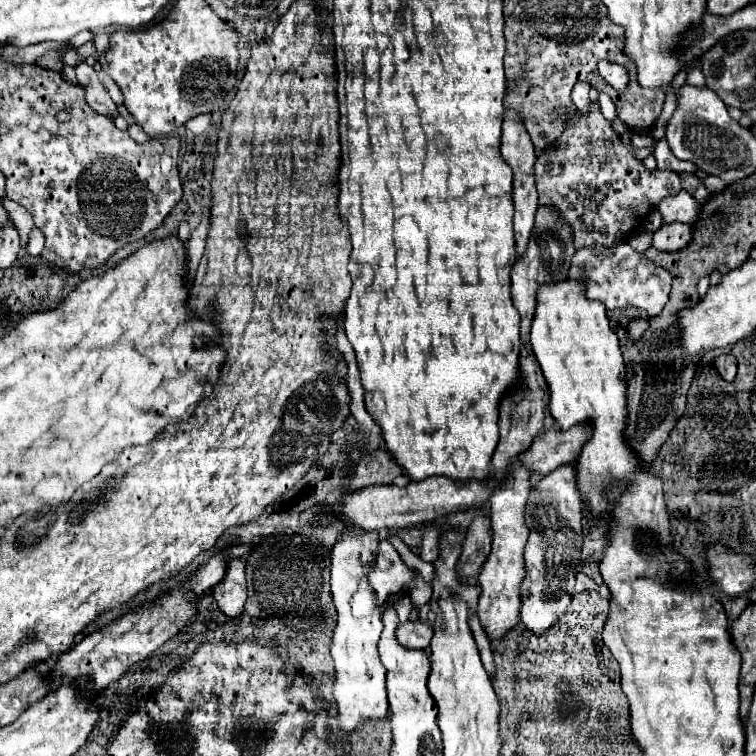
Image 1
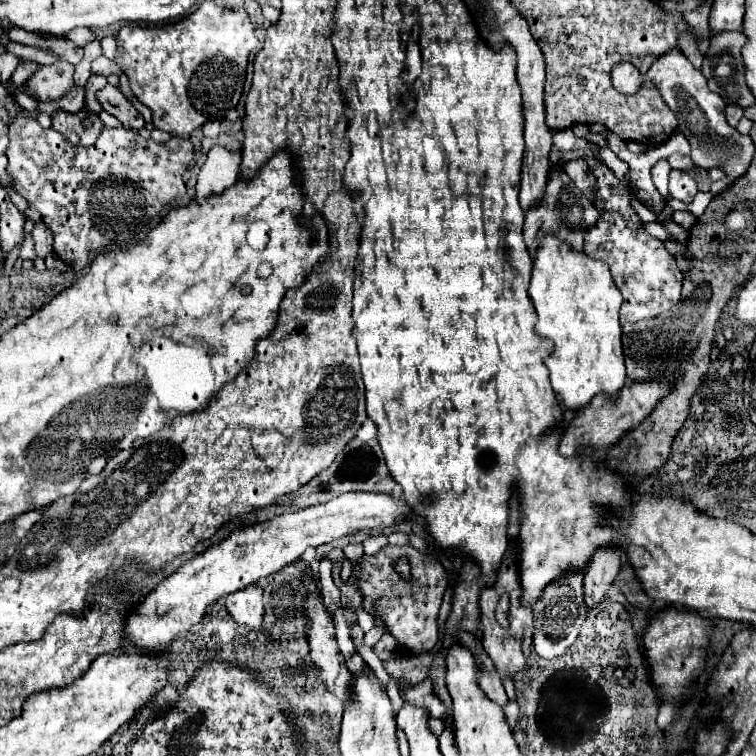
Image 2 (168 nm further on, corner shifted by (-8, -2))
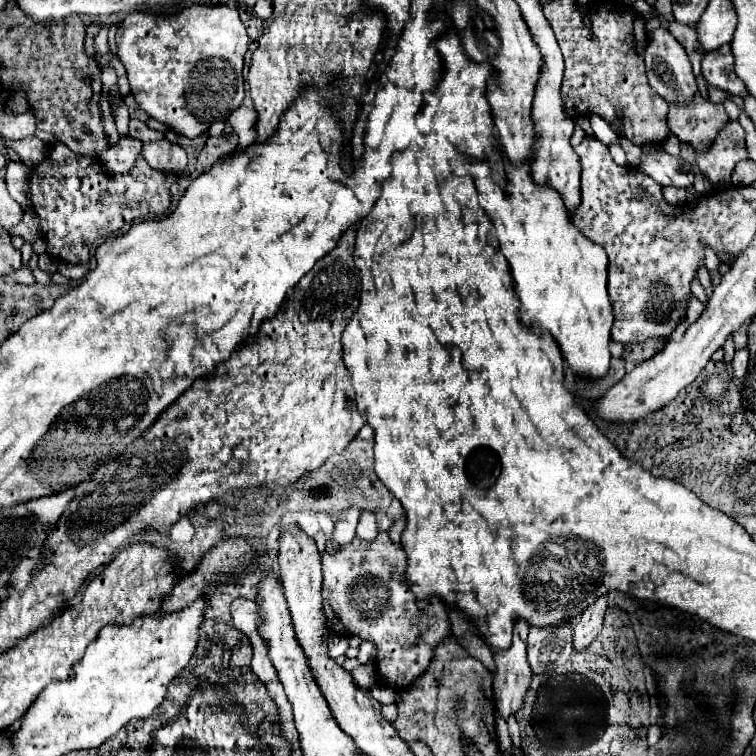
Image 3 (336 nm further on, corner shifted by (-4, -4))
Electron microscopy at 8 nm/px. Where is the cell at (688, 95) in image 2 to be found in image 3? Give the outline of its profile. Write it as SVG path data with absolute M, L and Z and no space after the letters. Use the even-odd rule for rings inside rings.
M659 26L653 32L649 32L649 40L645 48L645 66L647 66L647 78L651 88L667 102L689 100L689 96L697 92L697 82L691 70L691 62L685 54L685 48L673 38L673 34L665 26Z

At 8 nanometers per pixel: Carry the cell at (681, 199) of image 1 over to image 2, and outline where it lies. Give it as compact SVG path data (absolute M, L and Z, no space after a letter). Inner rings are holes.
M671 170L671 174L669 174L669 194L671 194L671 198L677 198L677 200L689 204L695 198L697 192L699 192L697 182L691 174Z

